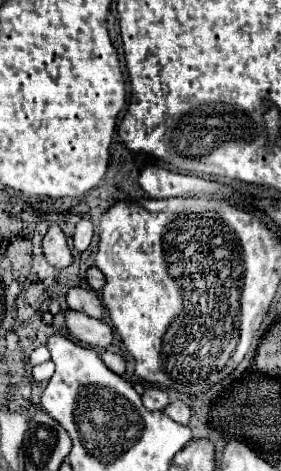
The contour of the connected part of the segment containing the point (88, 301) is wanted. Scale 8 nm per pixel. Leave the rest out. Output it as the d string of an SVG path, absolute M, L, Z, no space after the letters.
M74 286L68 290L66 294L66 302L72 310L78 310L78 312L84 312L88 316L94 316L94 318L102 318L102 302L98 298L98 294L94 290L88 290L88 288L82 288L82 286Z

